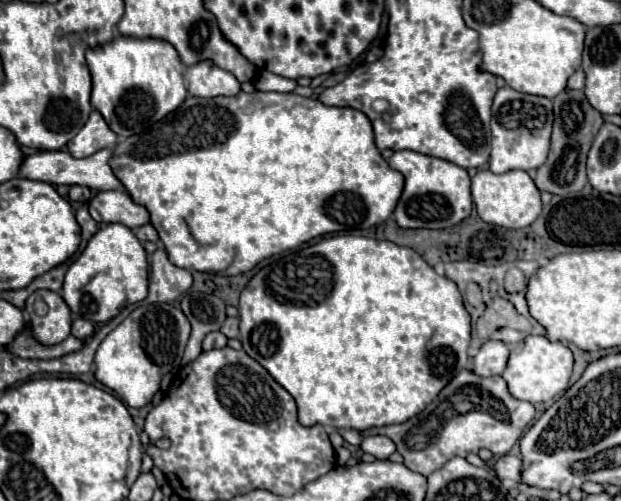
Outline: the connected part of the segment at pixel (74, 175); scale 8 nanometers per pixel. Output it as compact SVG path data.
M105 148L99 150L97 154L89 156L89 158L73 158L69 152L61 152L61 150L47 150L47 152L37 152L33 156L27 156L21 164L21 176L29 178L29 180L43 180L49 182L53 186L59 184L79 184L91 190L119 190L123 188L123 184L119 182L119 178L113 174L113 168L109 166L109 158L113 156L113 150Z

